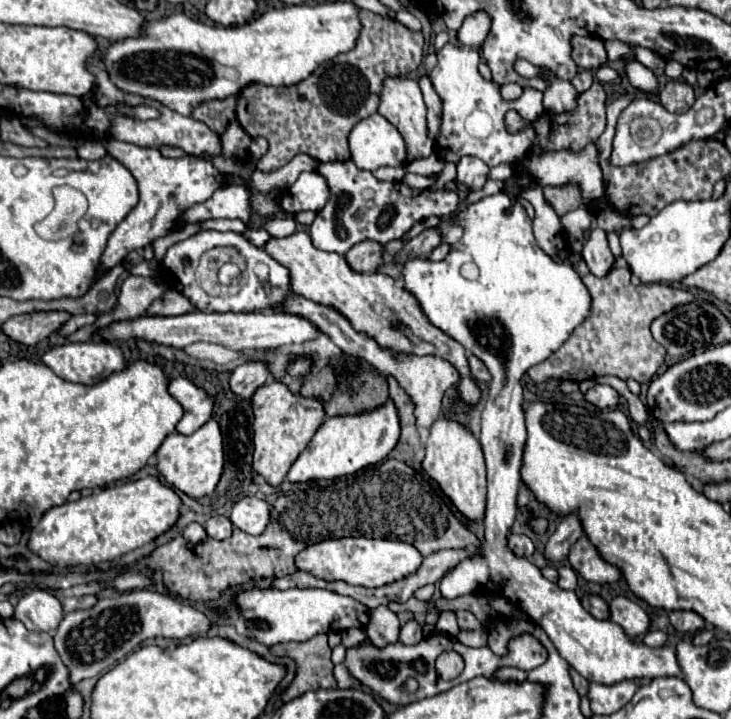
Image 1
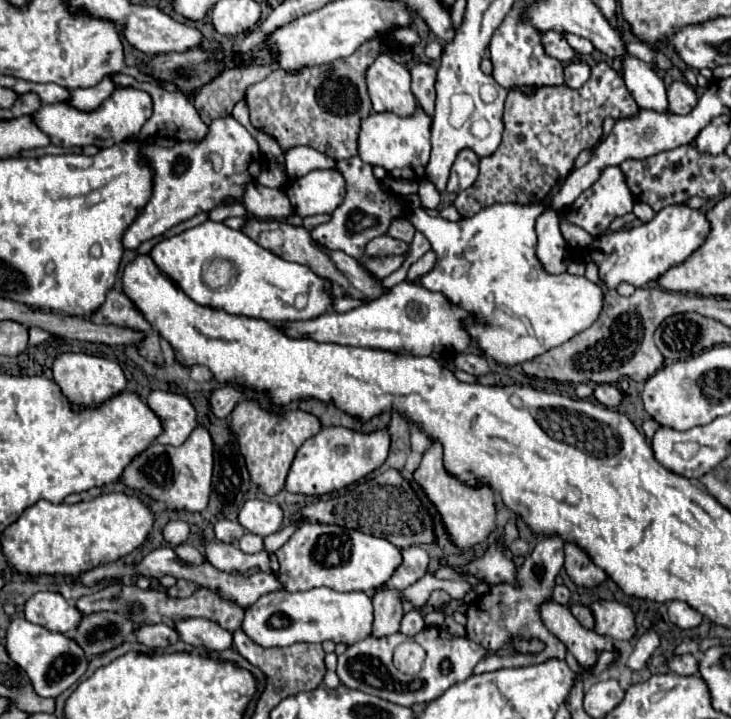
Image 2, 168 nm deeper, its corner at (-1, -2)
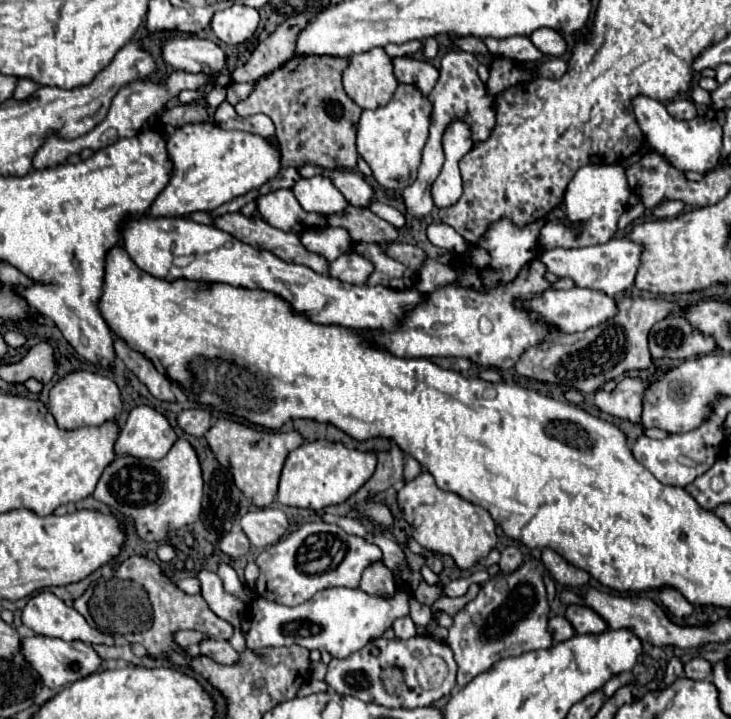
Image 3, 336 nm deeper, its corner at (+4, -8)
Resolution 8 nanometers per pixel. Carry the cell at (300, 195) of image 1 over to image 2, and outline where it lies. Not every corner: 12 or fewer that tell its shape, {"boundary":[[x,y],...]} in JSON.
{"boundary":[[311,171],[285,189],[299,217],[333,213],[339,171]]}

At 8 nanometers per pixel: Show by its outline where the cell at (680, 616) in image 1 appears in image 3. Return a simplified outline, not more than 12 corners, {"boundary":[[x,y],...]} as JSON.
{"boundary":[[662,589],[660,601],[678,619],[694,607],[678,591]]}

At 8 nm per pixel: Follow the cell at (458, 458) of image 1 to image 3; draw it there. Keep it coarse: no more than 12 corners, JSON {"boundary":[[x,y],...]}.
{"boundary":[[422,471],[398,491],[412,537],[470,569],[498,541],[484,507]]}

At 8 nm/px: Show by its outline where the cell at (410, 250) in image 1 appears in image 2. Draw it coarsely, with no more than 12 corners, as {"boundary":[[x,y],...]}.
{"boundary":[[407,255],[361,257],[361,265],[377,279],[401,267]]}

